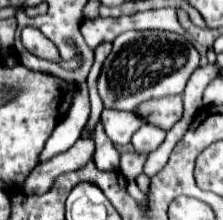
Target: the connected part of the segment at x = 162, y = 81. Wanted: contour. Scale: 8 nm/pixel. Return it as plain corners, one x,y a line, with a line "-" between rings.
159,30
123,32
123,36
115,38
113,50
101,68
97,92
105,108
135,110
147,100
181,94
189,76
199,68
199,58
199,52
185,36

